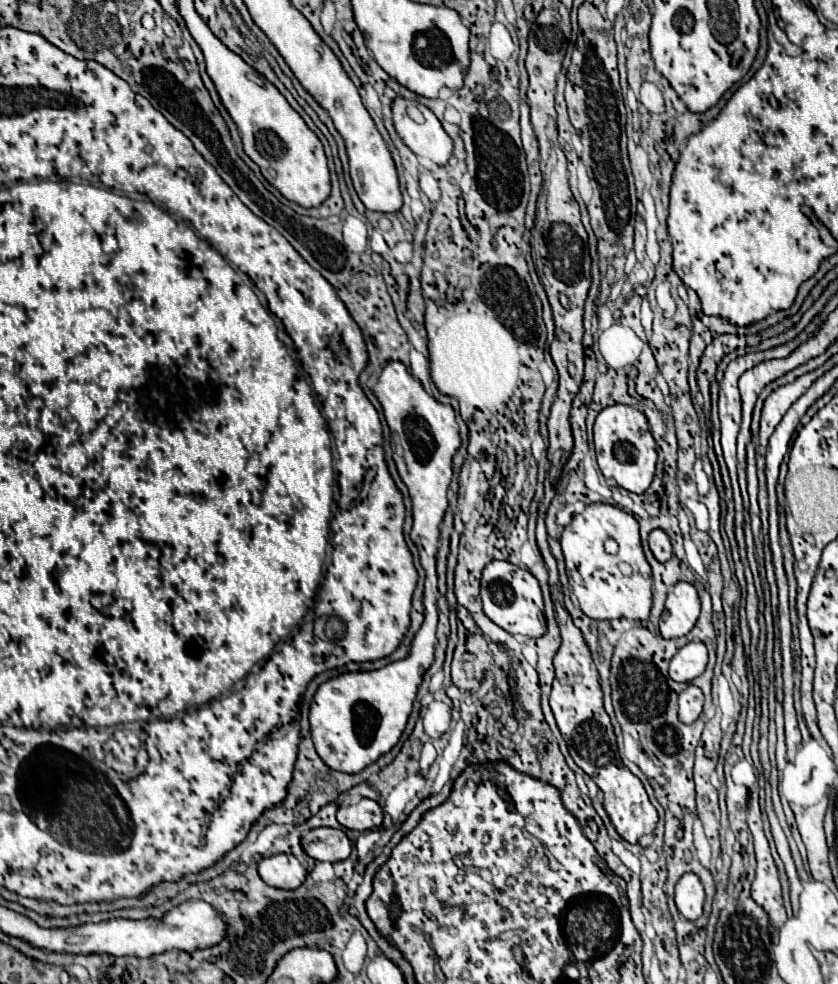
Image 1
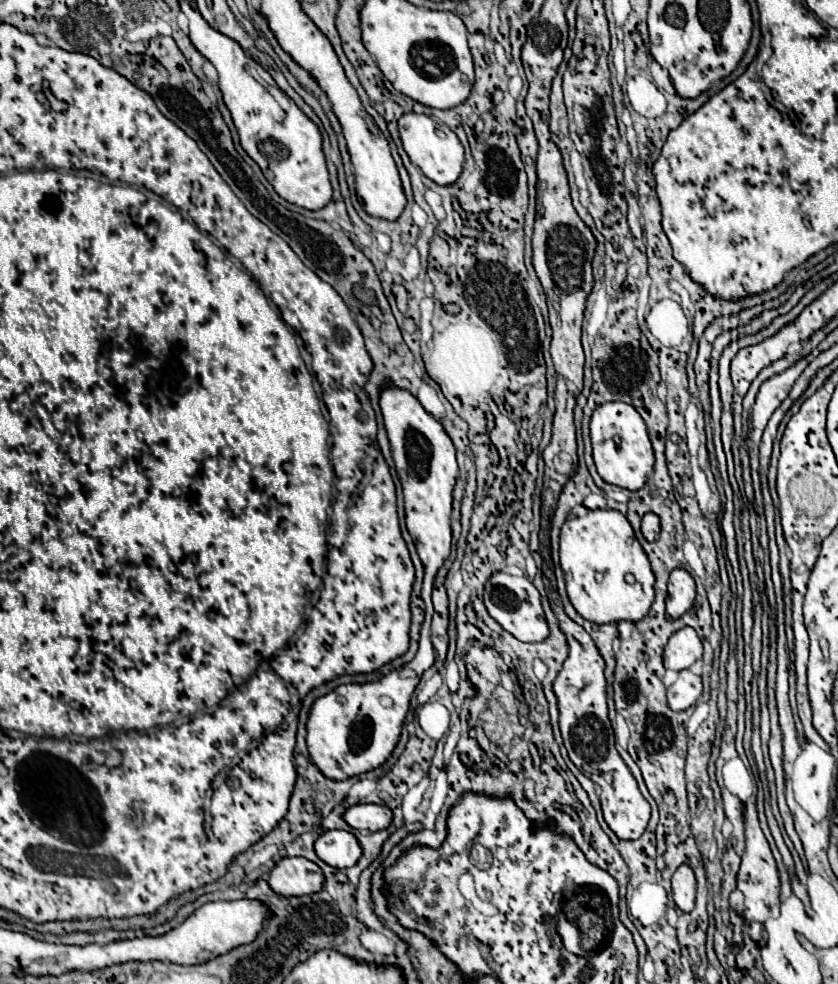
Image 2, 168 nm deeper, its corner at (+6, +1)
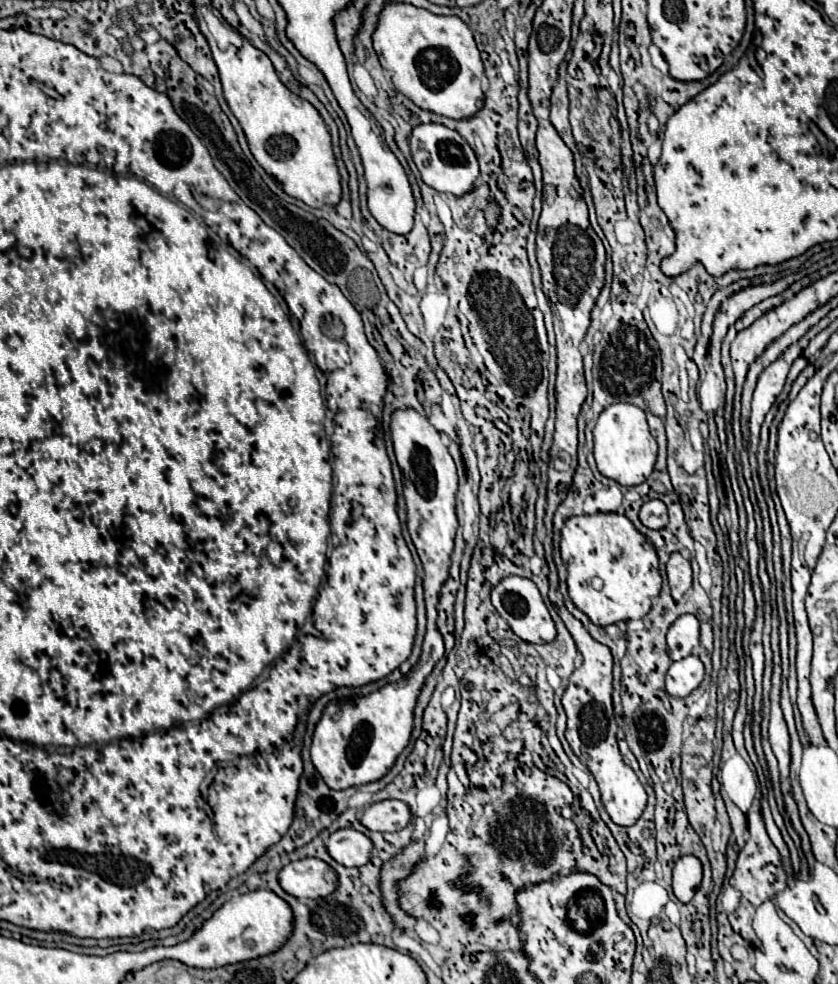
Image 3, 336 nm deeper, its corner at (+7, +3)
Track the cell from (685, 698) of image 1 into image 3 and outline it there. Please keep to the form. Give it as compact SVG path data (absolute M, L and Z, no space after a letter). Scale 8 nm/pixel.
M691 654L671 664L665 678L665 690L675 698L685 698L703 682L703 674L703 662Z

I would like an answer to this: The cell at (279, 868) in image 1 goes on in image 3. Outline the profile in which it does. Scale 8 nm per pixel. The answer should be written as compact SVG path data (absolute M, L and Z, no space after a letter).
M301 858L279 872L279 884L295 898L325 898L335 890L337 874L319 858Z

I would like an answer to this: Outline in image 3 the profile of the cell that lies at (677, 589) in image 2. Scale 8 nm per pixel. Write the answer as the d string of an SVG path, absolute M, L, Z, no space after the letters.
M673 552L667 562L667 578L671 586L671 596L679 602L691 586L691 564L679 552Z

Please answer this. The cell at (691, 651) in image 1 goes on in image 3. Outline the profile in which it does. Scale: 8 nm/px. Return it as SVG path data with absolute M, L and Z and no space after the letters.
M693 614L679 616L667 632L667 652L673 662L687 658L699 646L699 622Z

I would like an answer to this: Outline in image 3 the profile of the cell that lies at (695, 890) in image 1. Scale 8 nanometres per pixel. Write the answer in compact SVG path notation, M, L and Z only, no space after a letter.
M683 856L677 860L673 868L673 894L679 898L679 902L687 904L695 896L701 876L701 862L695 856Z

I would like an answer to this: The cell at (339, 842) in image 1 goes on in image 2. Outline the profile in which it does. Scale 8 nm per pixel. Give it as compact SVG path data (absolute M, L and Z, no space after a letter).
M328 830L314 844L320 860L332 868L350 868L362 858L362 846L352 832Z

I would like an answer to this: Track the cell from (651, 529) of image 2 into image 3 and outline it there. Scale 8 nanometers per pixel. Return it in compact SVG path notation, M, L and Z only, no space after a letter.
M649 500L641 506L639 520L651 530L661 530L667 524L667 508L661 500Z

